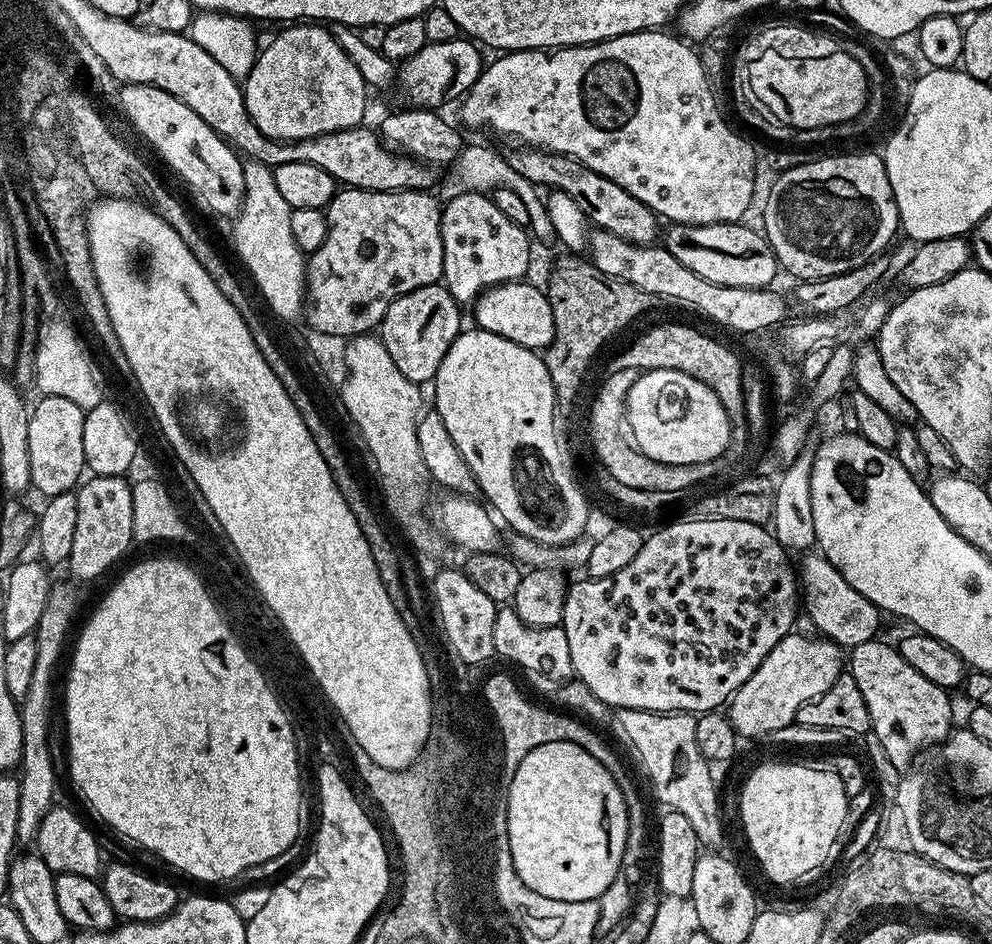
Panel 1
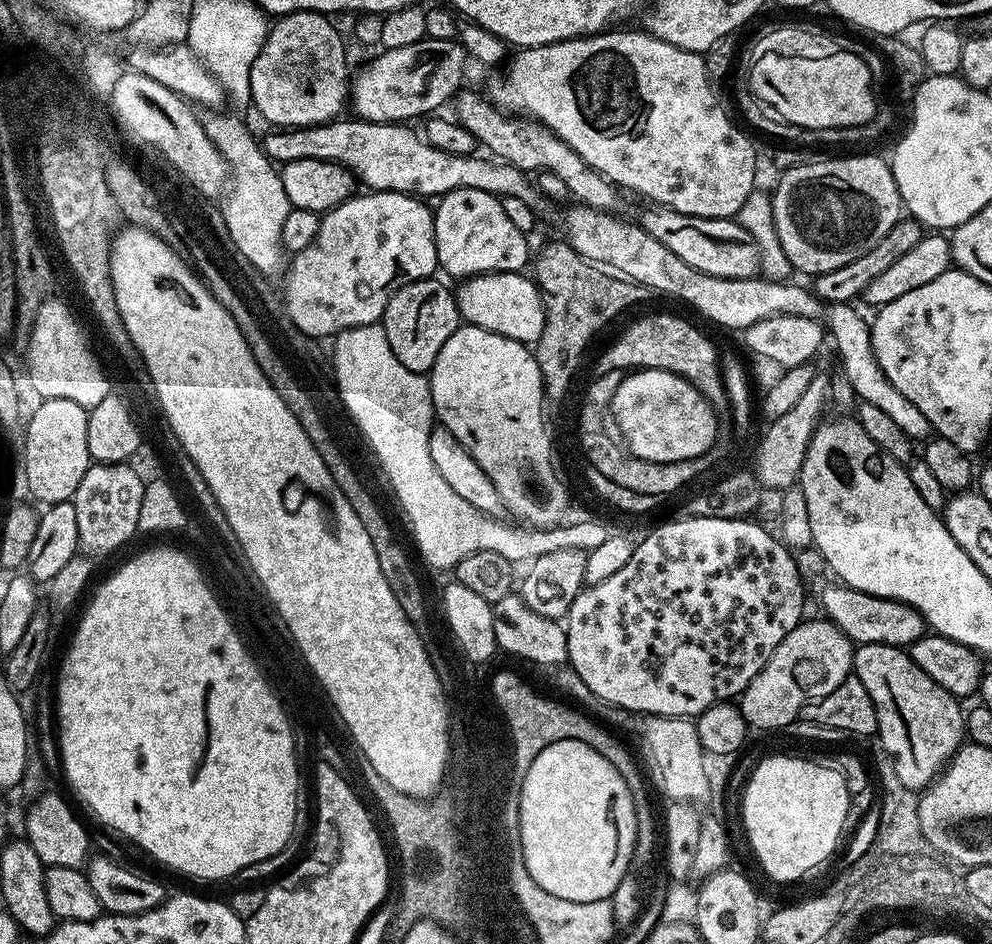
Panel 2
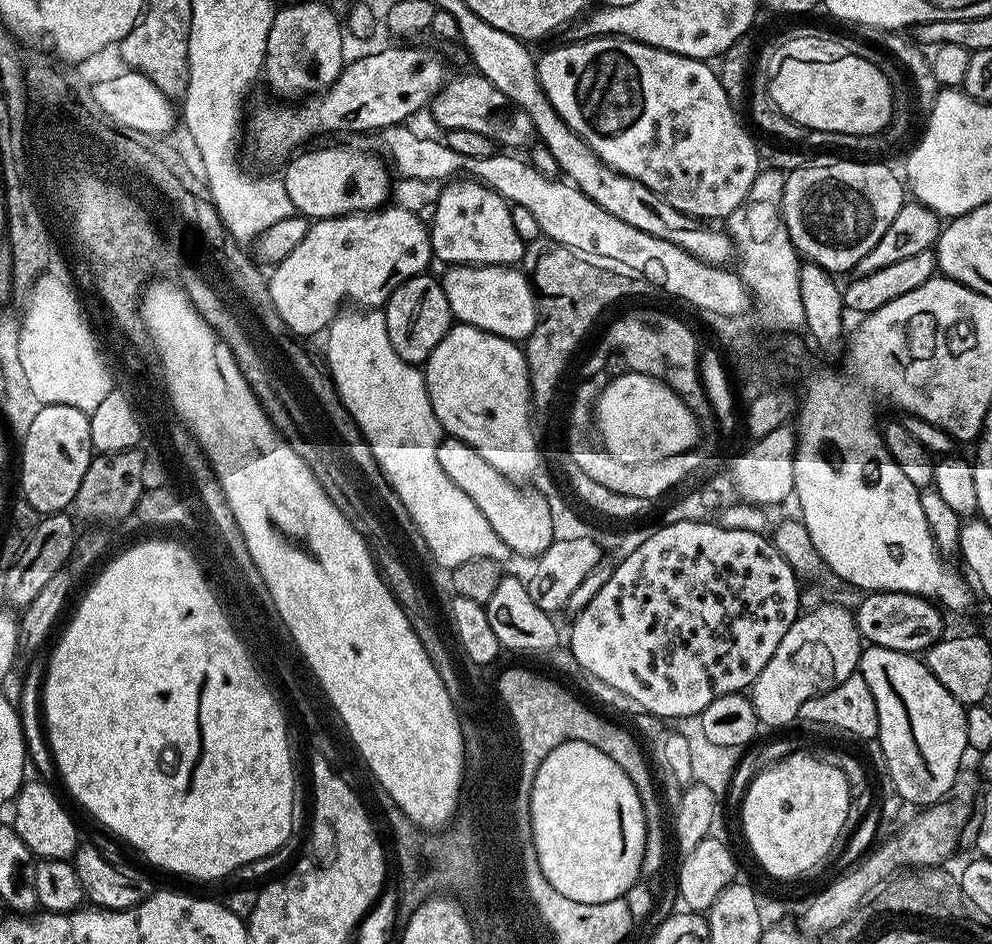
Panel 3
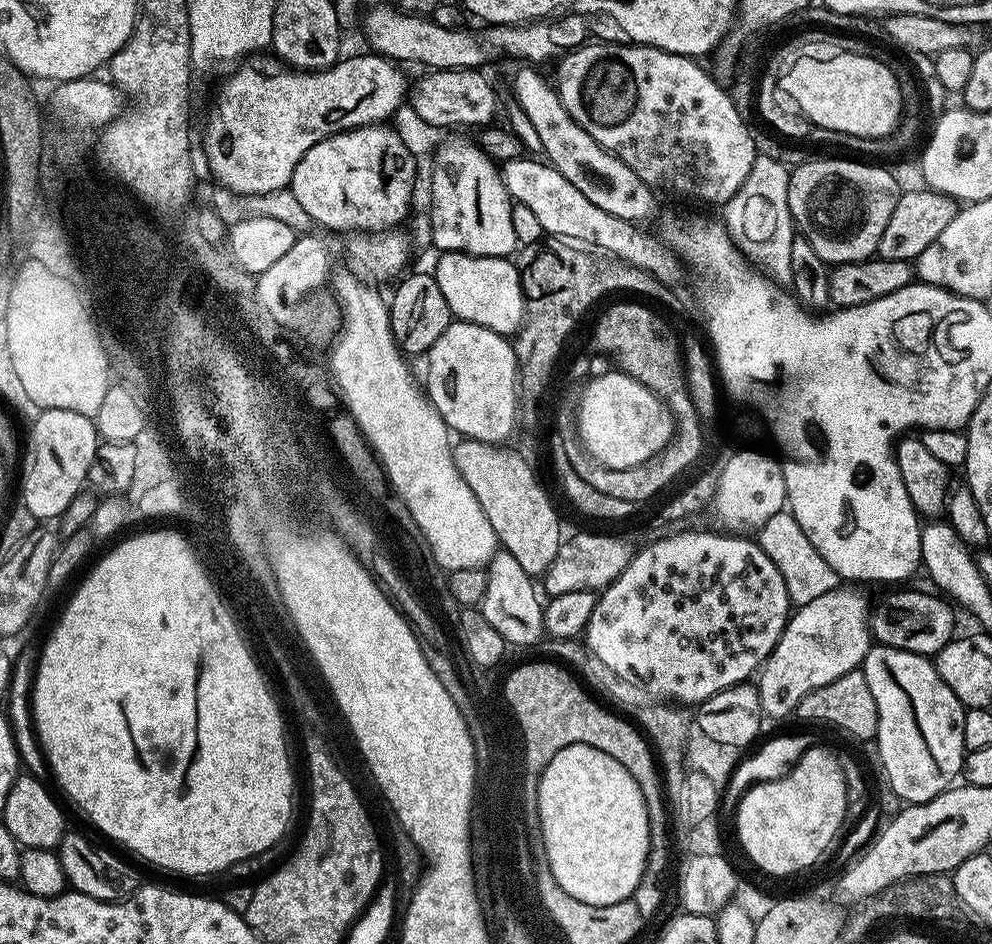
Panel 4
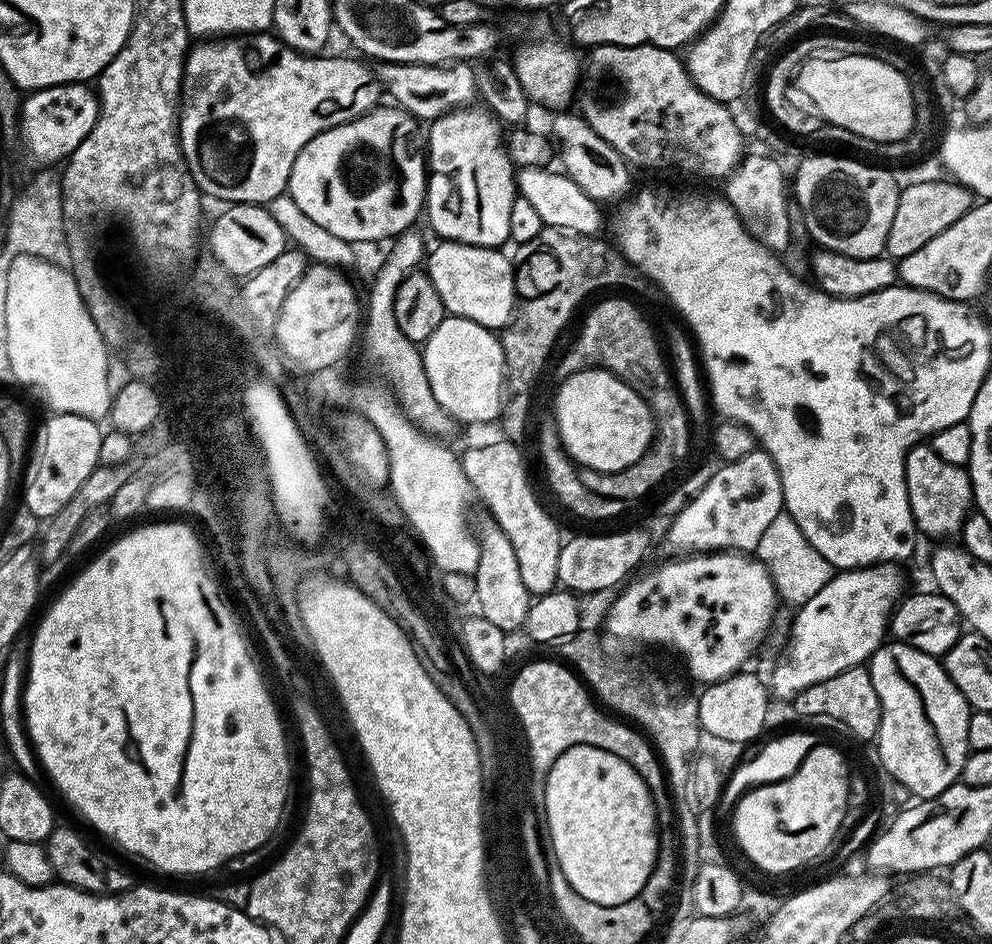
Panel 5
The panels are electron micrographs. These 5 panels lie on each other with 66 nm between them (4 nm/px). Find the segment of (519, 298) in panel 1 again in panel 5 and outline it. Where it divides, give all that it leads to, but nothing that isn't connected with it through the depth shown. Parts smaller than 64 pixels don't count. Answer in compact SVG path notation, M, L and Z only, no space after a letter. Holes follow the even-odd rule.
M440 240L437 243L437 248L427 253L426 256L426 271L430 282L434 282L434 290L438 290L438 298L442 298L442 306L445 313L449 316L461 316L462 318L470 318L470 322L478 322L482 326L493 330L503 330L507 324L512 321L512 313L515 312L518 303L518 297L516 295L516 274L514 271L513 261L508 261L508 256L504 253L504 250L500 248L483 248L482 246L470 246L469 244L463 244L462 242L454 242L453 240Z

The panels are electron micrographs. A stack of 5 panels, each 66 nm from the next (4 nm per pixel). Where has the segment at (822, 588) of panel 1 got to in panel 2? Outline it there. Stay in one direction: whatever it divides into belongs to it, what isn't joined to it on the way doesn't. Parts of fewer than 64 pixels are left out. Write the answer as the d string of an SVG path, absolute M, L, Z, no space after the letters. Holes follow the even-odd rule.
M831 582L820 592L820 604L824 607L823 615L842 634L846 634L853 645L895 644L907 646L926 635L926 625L917 608L911 608L897 600L887 600L881 596L871 596L857 592L855 588L840 582Z

